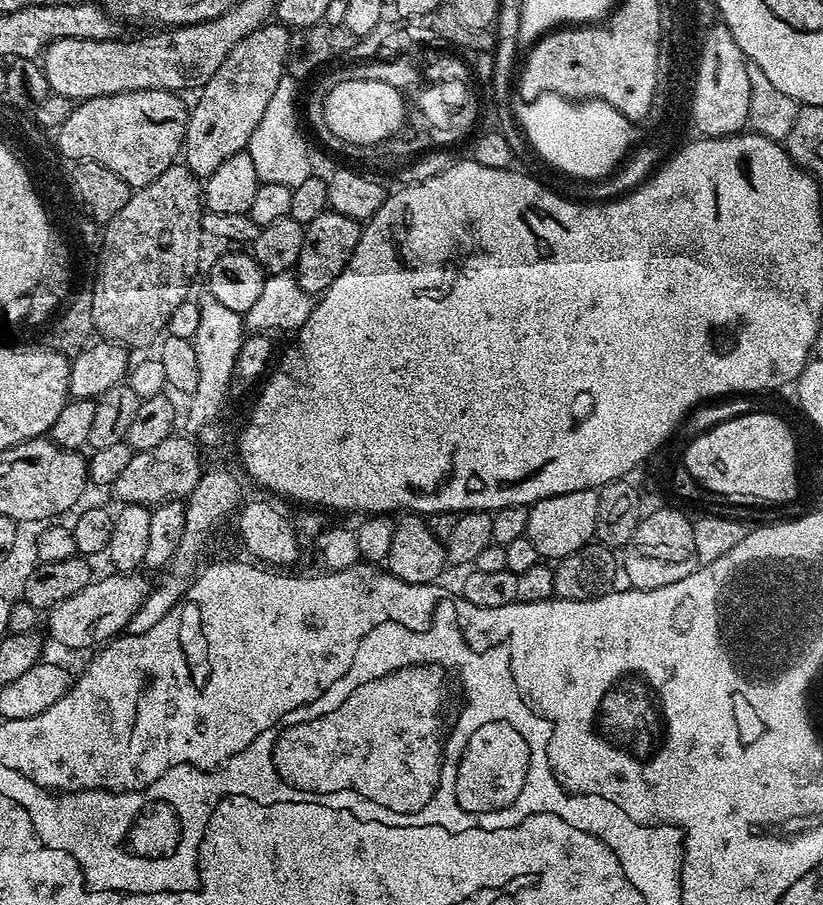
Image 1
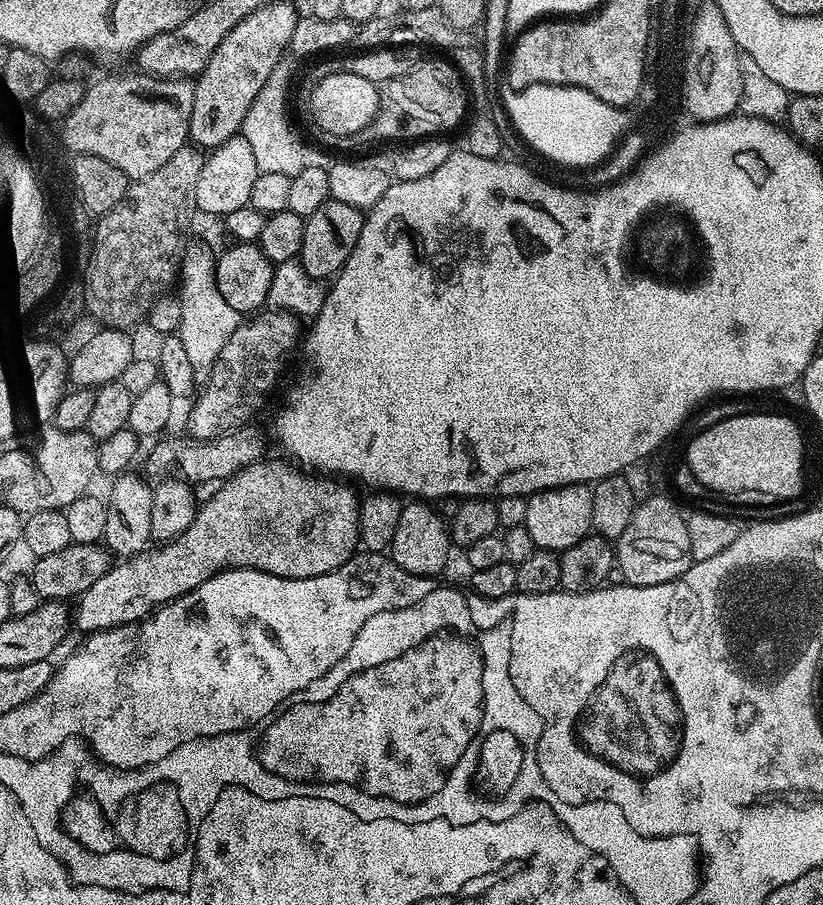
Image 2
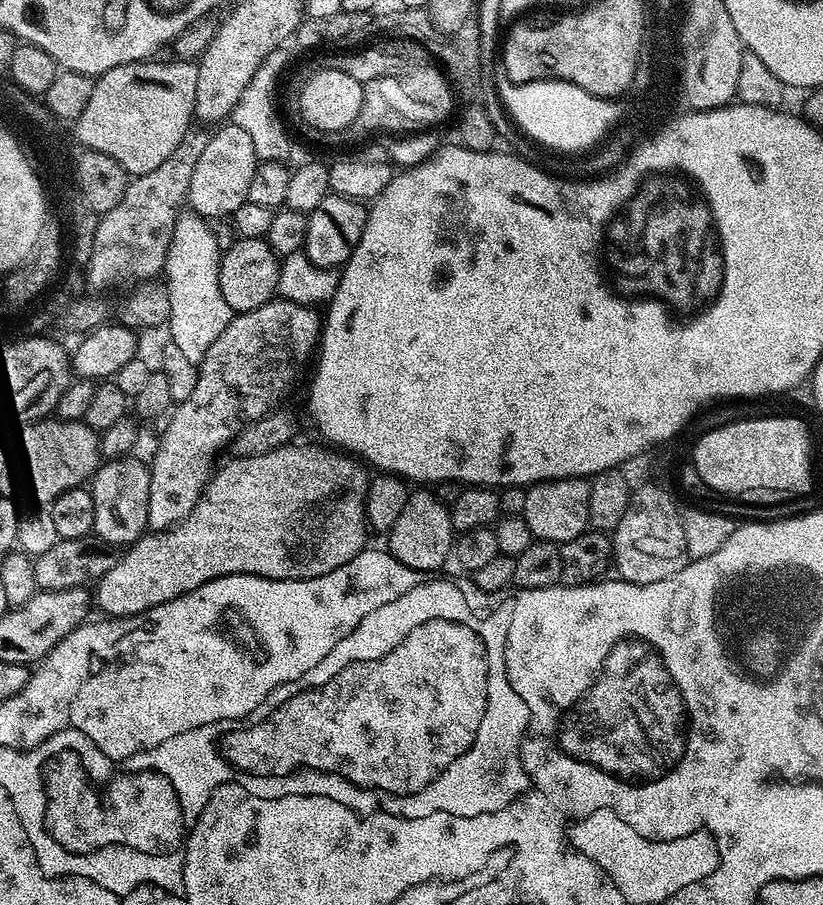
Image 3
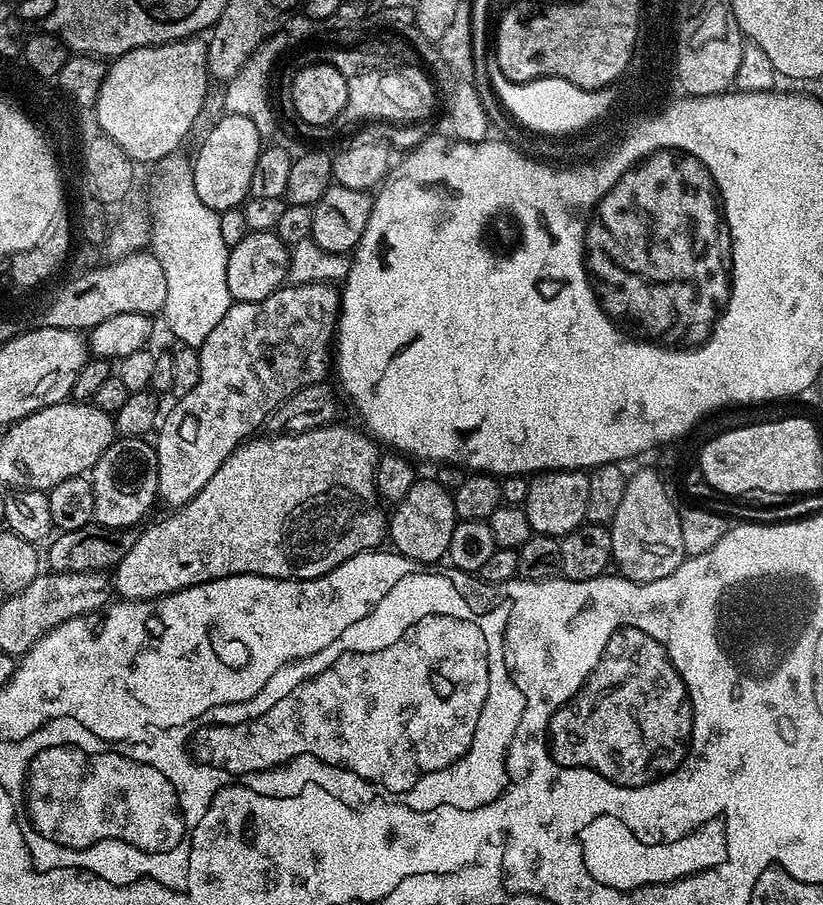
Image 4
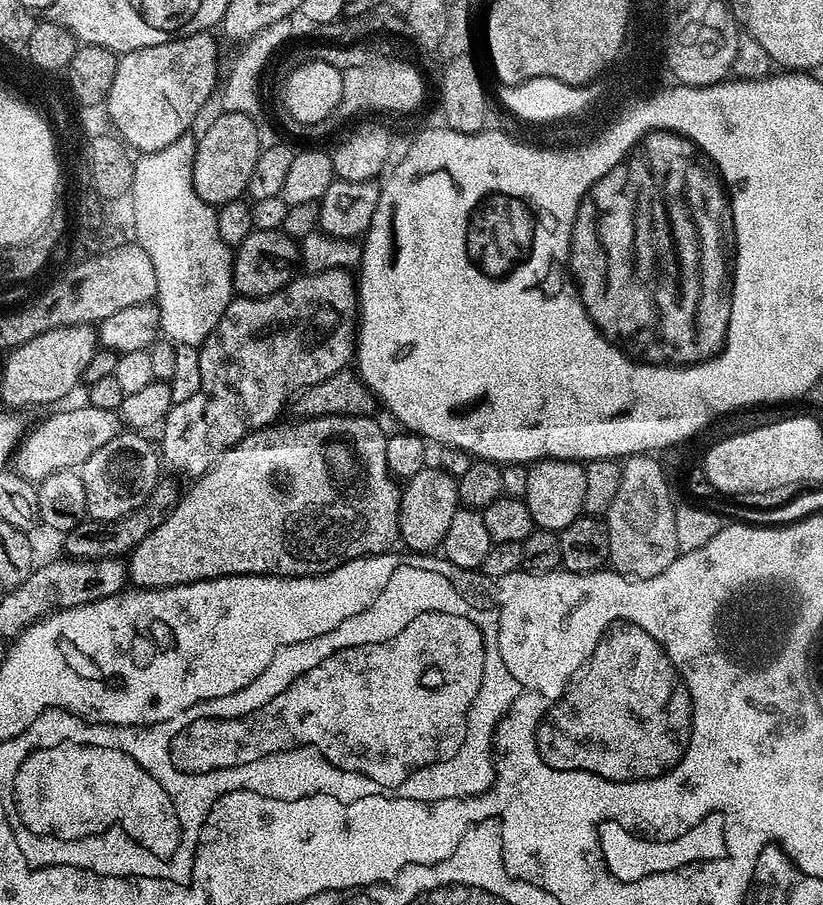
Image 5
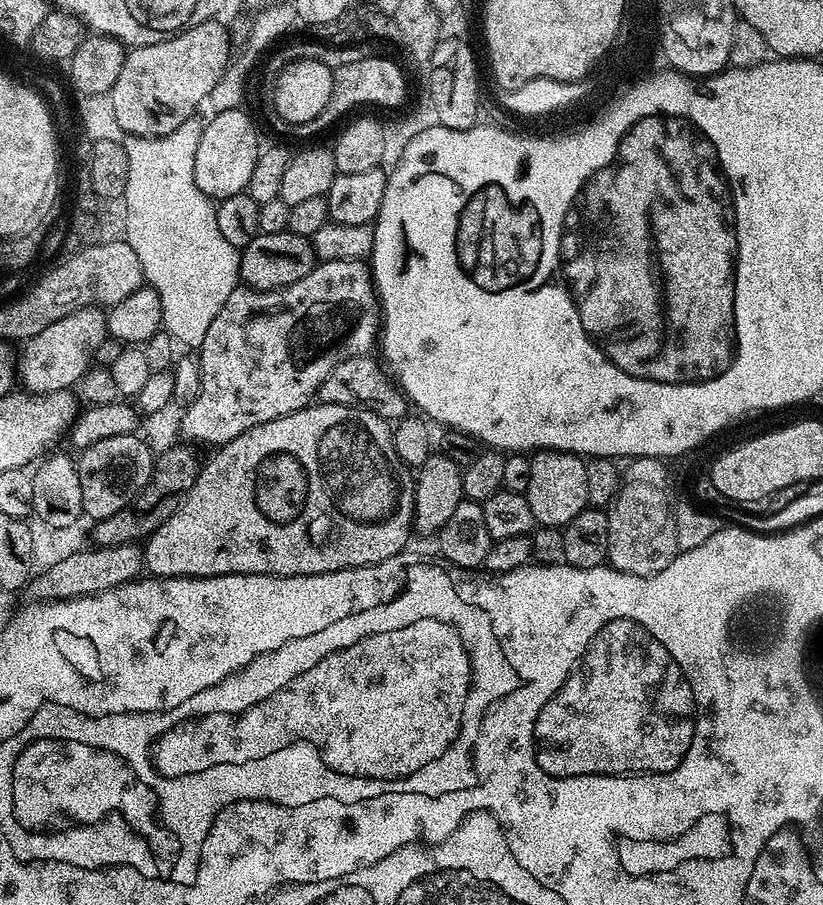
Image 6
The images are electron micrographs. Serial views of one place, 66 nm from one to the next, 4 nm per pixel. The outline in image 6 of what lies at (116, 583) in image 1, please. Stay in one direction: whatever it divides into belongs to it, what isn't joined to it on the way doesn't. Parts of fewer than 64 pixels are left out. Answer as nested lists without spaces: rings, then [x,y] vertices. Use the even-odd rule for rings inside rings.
[[[319,402],[309,403],[306,408],[299,408],[296,412],[291,412],[285,416],[274,418],[270,422],[262,422],[258,426],[254,426],[250,430],[243,432],[238,438],[234,438],[229,444],[221,444],[215,449],[216,452],[212,457],[203,461],[198,478],[194,482],[194,486],[186,494],[186,498],[178,506],[178,510],[174,514],[170,514],[170,518],[166,518],[166,522],[162,522],[162,526],[158,526],[158,530],[154,530],[154,534],[149,536],[144,549],[144,567],[153,577],[163,578],[165,576],[313,576],[314,574],[326,574],[327,572],[337,572],[343,568],[361,568],[362,566],[370,566],[382,562],[386,558],[394,558],[399,552],[405,551],[409,547],[408,539],[414,536],[414,506],[416,505],[416,478],[413,469],[402,462],[402,458],[398,458],[398,450],[394,450],[394,438],[392,437],[392,428],[389,421],[385,420],[376,412],[372,412],[369,408],[363,406],[353,406],[351,404],[322,404]]]

